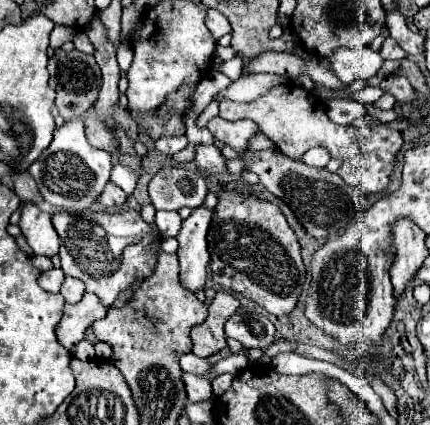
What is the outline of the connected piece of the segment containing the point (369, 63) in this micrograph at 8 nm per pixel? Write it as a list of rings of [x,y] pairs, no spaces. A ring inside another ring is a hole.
[[[339,48],[331,58],[327,58],[335,76],[339,76],[345,84],[353,84],[355,80],[369,80],[379,72],[383,66],[383,58],[379,52],[373,52],[371,48]]]

